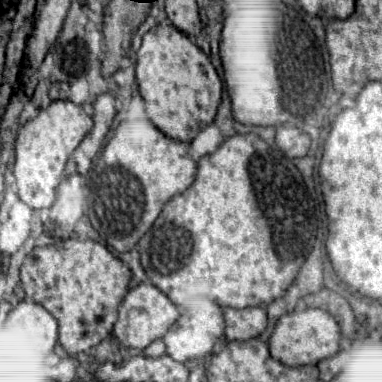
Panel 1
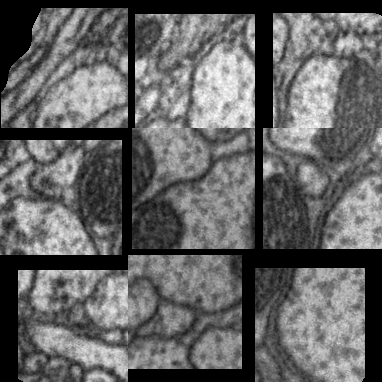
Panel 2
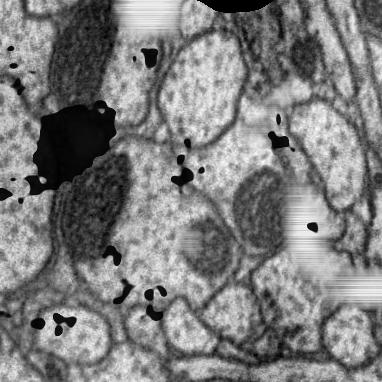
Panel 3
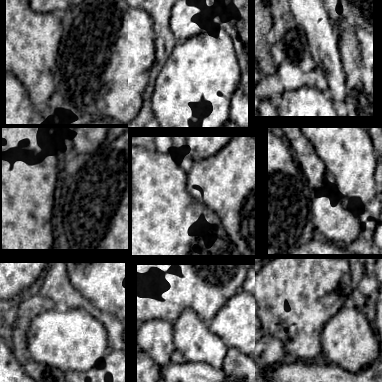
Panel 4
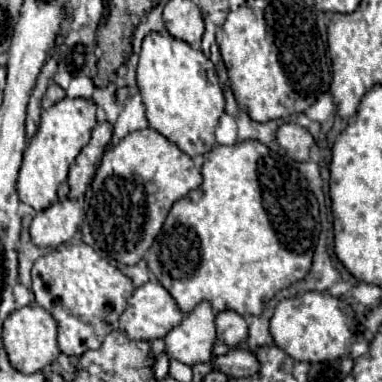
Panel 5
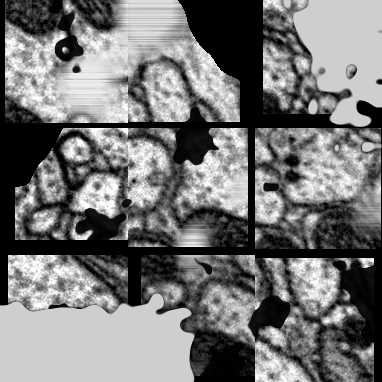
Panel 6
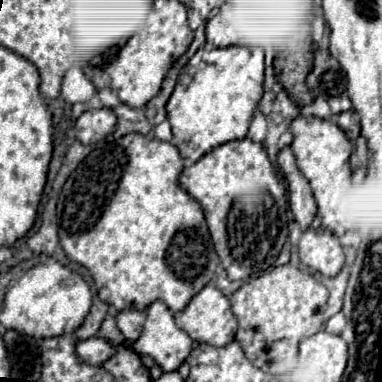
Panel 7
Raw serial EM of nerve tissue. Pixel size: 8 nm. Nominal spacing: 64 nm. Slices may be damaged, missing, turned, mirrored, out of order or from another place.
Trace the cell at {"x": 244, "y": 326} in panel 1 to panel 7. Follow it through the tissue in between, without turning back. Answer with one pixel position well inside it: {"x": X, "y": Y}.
{"x": 129, "y": 322}

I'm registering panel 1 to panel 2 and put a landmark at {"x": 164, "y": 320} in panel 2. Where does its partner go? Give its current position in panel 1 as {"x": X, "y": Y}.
{"x": 234, "y": 328}

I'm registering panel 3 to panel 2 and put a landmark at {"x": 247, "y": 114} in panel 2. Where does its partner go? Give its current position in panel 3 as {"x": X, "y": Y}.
{"x": 181, "y": 89}

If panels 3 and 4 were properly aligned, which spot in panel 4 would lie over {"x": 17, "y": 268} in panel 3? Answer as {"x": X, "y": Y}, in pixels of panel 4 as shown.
{"x": 14, "y": 276}

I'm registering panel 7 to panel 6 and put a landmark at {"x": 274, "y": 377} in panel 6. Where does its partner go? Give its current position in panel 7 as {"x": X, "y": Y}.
{"x": 234, "y": 93}

